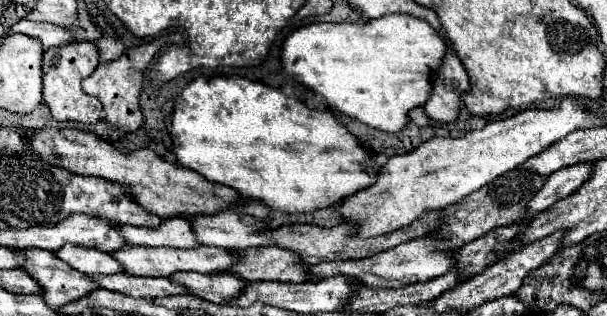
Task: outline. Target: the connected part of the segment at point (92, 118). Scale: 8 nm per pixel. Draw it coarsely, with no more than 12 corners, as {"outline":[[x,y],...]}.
{"outline":[[94,42],[44,52],[44,102],[54,120],[96,124],[98,98],[82,80],[98,66]]}

